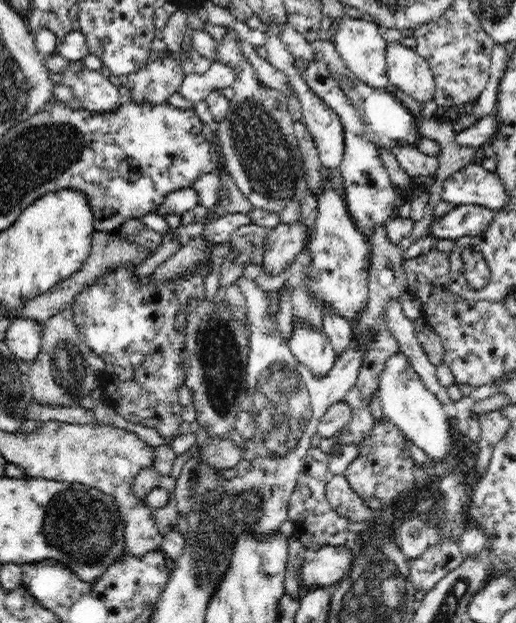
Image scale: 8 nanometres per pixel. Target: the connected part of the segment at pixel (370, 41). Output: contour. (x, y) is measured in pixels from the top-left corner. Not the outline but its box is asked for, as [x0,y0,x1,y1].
[335,17,389,90]

